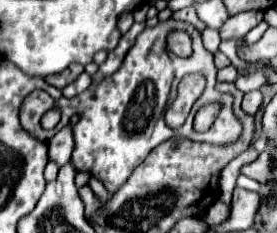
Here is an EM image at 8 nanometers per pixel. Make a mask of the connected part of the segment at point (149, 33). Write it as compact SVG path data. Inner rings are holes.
M169 18L165 22L159 22L155 28L147 28L145 32L141 32L137 42L133 44L133 48L127 52L121 68L115 74L107 76L101 84L89 86L83 94L79 94L75 98L59 98L59 100L53 100L43 90L33 90L23 100L23 106L19 110L19 118L21 118L21 126L29 134L37 134L39 138L47 138L47 134L41 130L41 118L45 112L49 112L51 108L61 110L61 120L57 122L55 132L61 130L65 126L65 122L69 122L71 114L79 114L81 120L73 128L75 150L73 150L71 162L77 166L77 170L89 170L93 176L97 176L105 184L105 188L113 194L123 182L127 182L127 178L131 176L135 166L139 166L155 146L159 146L161 142L165 142L173 136L181 136L187 140L205 140L205 142L213 142L213 144L227 144L227 142L233 142L235 138L239 138L241 124L231 112L231 96L215 90L215 74L217 74L217 68L213 64L213 54L203 46L201 32L195 26L191 26L189 22ZM179 28L187 30L191 34L193 56L197 56L197 60L201 58L201 62L203 62L203 58L207 58L205 60L205 64L207 64L207 68L205 68L207 88L199 96L199 100L195 102L187 122L179 130L171 130L165 126L163 114L167 108L169 90L171 90L171 82L173 82L173 62L171 62L171 56L165 48L163 38L171 30L179 30ZM211 102L219 102L221 112L217 114L215 122L211 124L211 128L207 132L197 132L193 128L193 118L201 106L211 104Z

